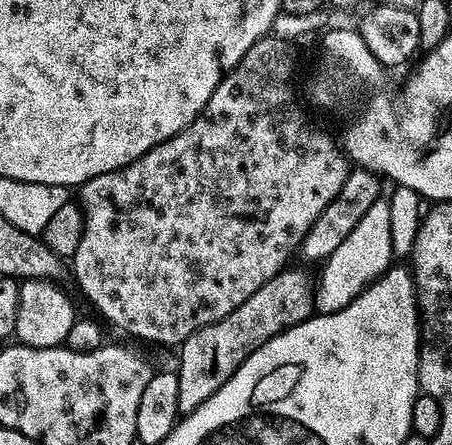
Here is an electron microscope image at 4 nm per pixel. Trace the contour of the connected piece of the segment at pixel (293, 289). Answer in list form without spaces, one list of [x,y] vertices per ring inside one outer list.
[[[284,268],[272,280],[268,280],[240,308],[228,312],[220,320],[200,328],[192,336],[188,336],[185,342],[181,343],[182,359],[178,362],[176,373],[178,375],[178,408],[179,411],[189,412],[195,410],[208,396],[212,396],[220,389],[225,382],[238,371],[238,365],[245,360],[252,352],[259,350],[268,340],[272,340],[278,334],[299,326],[302,322],[308,321],[316,310],[316,282],[310,279],[302,270],[290,270]]]

